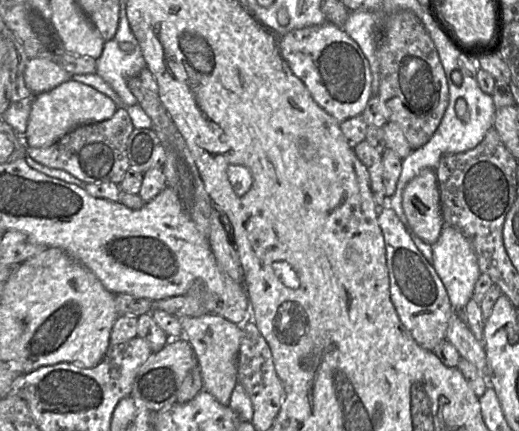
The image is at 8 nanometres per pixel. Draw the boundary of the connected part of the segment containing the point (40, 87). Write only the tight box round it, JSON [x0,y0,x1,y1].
[24,58,71,96]

